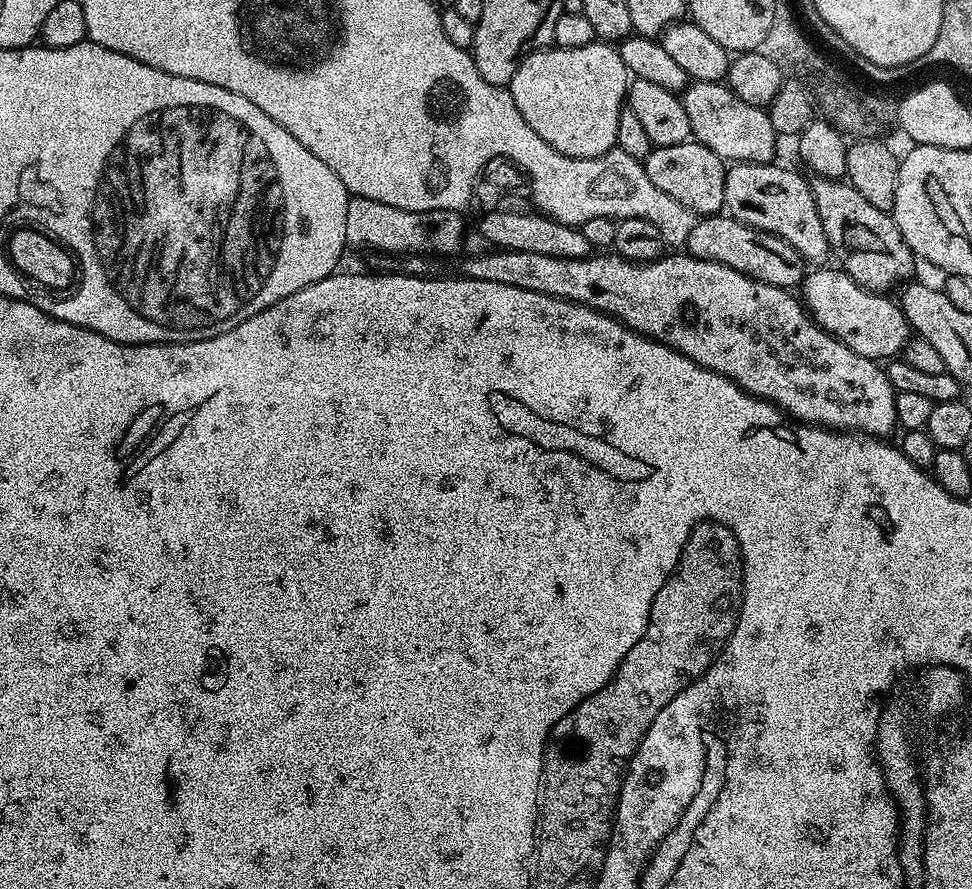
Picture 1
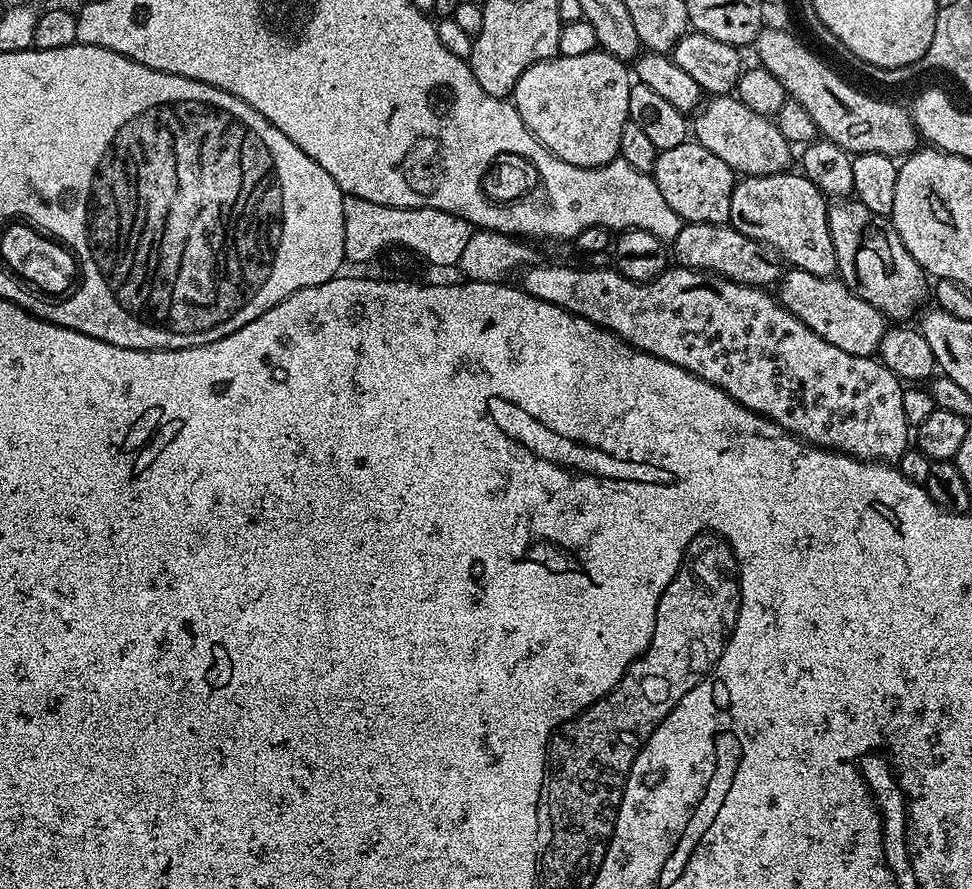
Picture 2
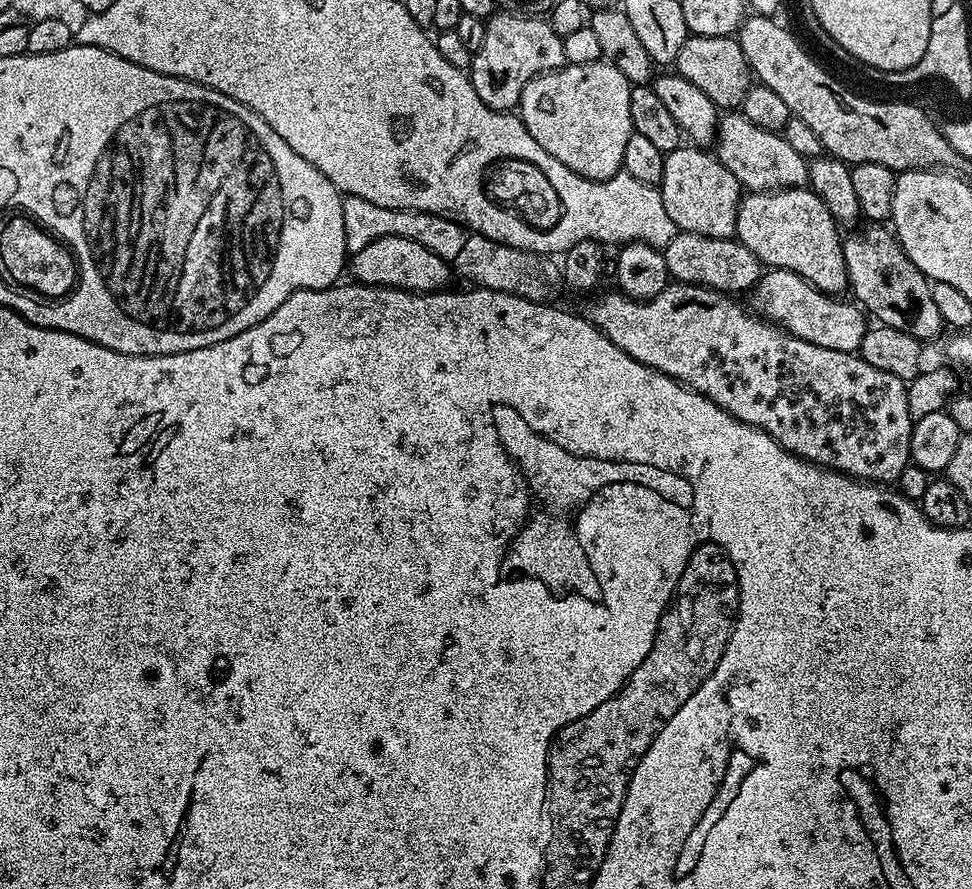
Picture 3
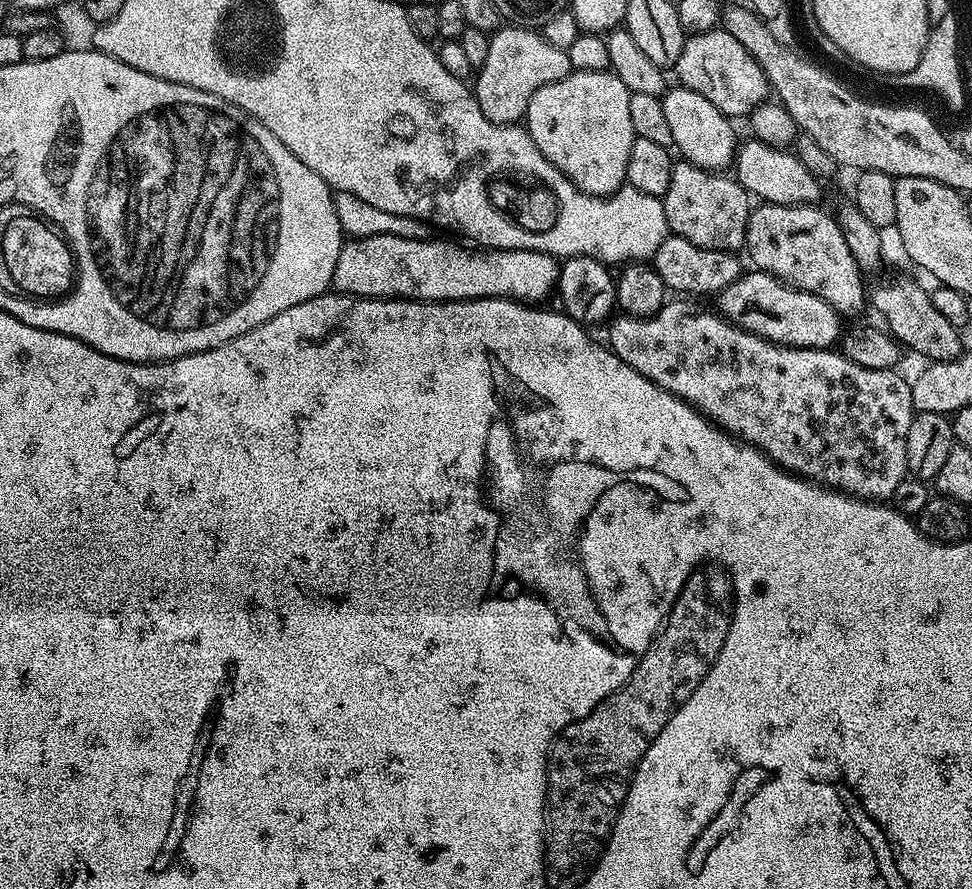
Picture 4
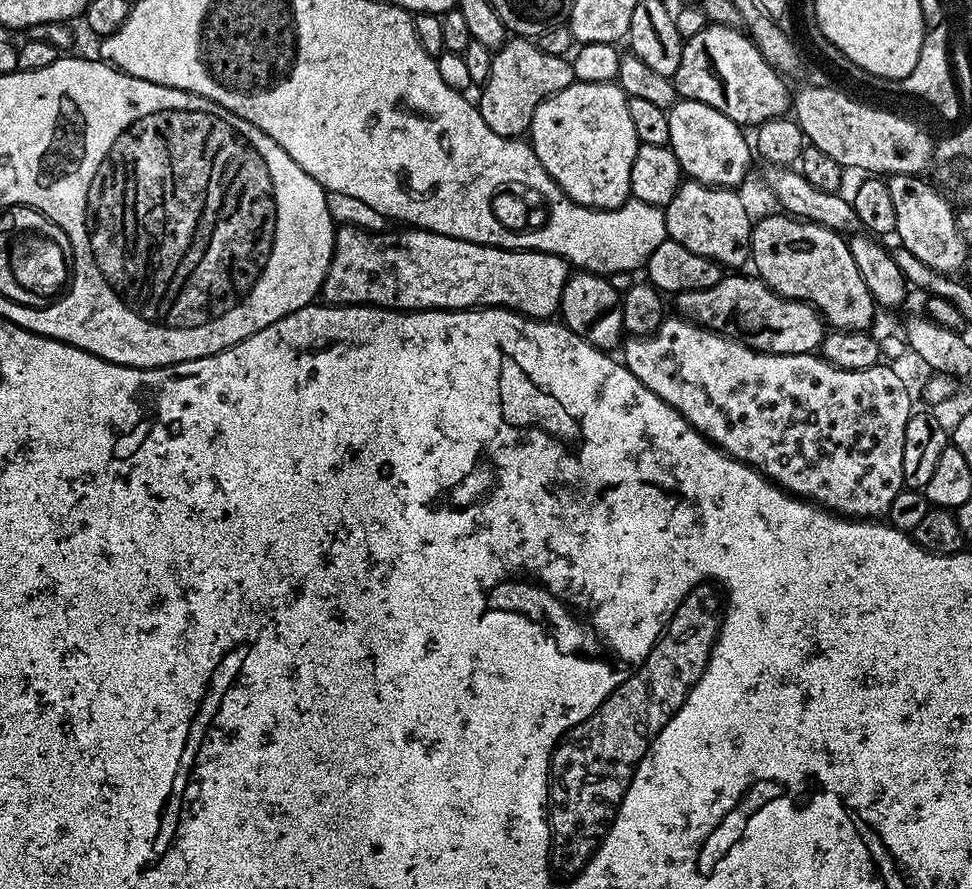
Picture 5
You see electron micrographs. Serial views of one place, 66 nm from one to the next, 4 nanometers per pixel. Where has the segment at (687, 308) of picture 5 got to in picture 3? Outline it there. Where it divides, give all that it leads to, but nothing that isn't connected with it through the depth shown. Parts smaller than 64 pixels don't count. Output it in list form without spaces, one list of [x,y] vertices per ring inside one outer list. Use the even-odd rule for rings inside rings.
[[[773,268],[765,271],[755,287],[752,288],[750,297],[752,297],[750,308],[755,315],[763,318],[767,323],[783,328],[792,336],[802,338],[804,342],[810,342],[814,346],[826,346],[826,350],[856,352],[866,331],[865,313],[855,303],[847,304],[844,298],[830,296],[827,292],[815,288],[810,282],[806,282],[806,278],[785,268]]]

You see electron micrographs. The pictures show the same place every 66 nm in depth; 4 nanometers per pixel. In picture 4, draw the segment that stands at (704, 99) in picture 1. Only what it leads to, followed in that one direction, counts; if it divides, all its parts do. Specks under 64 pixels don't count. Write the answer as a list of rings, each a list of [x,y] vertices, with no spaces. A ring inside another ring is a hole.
[[[755,138],[748,139],[739,145],[734,161],[734,178],[749,195],[776,205],[816,204],[822,192],[821,181],[810,174],[806,166],[802,165],[795,153],[787,149],[776,148],[768,143],[762,143]]]

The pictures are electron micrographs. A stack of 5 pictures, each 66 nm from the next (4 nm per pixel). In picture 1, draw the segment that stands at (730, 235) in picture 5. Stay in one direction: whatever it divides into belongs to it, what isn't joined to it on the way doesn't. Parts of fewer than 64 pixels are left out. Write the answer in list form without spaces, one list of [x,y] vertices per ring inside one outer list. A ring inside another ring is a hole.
[[[689,138],[674,146],[653,147],[642,163],[650,182],[654,182],[662,194],[670,194],[674,202],[686,206],[686,210],[695,212],[697,217],[714,216],[724,208],[728,168],[714,150],[696,140]]]

